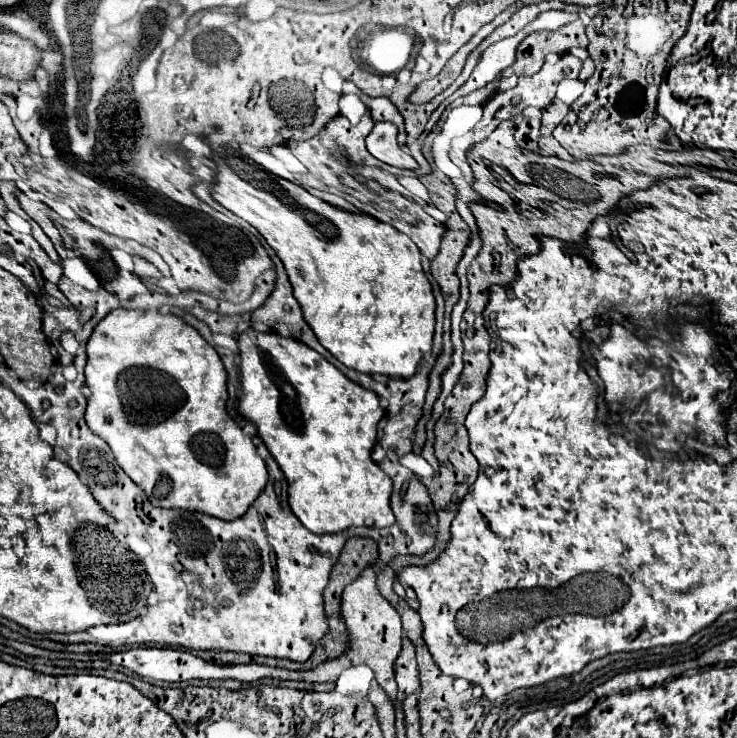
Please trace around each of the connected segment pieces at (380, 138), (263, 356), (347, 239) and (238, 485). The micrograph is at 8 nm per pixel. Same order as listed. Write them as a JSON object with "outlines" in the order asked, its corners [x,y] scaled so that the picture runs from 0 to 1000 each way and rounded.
{"outlines":[[[[510,165],[510,171],[505,173],[505,179],[497,187],[497,198],[499,206],[518,217],[521,222],[537,225],[537,228],[554,228],[554,230],[564,230],[567,222],[564,217],[540,198],[537,192],[537,171],[529,165]]],[[[336,444],[323,453],[323,466],[328,485],[328,539],[323,556],[350,577],[353,593],[380,629],[391,650],[391,680],[404,705],[426,724],[453,724],[480,713],[497,713],[499,705],[507,705],[510,715],[532,713],[537,707],[529,688],[532,650],[505,623],[505,610],[513,599],[513,572],[524,561],[510,534],[469,512],[440,482],[399,458]]],[[[309,211],[309,217],[296,214],[293,222],[293,247],[288,252],[290,271],[339,301],[372,336],[399,388],[399,401],[410,412],[412,431],[434,466],[478,501],[556,512],[570,488],[583,480],[592,439],[592,407],[586,385],[573,369],[567,333],[529,304],[494,290],[464,287],[372,236],[366,236],[372,257],[355,257],[347,252],[347,233],[353,228],[339,225],[326,211]]],[[[160,417],[152,420],[125,450],[119,461],[119,493],[117,493],[117,523],[122,523],[122,542],[117,553],[117,575],[122,583],[136,591],[155,612],[160,631],[198,667],[198,672],[206,678],[209,686],[217,688],[247,688],[247,691],[261,691],[261,694],[274,694],[282,699],[293,699],[301,705],[320,705],[334,696],[339,683],[355,669],[355,661],[364,656],[364,634],[361,626],[353,621],[342,591],[331,591],[328,580],[309,564],[307,558],[307,542],[309,542],[309,526],[307,526],[307,499],[296,482],[296,477],[263,447],[255,442],[247,431],[231,425],[231,423],[217,423],[217,420],[171,420]]]]}

